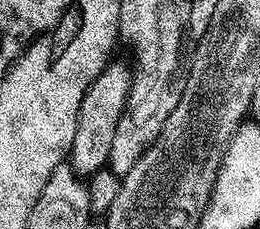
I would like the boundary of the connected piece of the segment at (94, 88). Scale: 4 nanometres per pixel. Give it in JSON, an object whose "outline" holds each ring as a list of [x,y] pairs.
{"outline":[[[114,60],[100,72],[100,76],[96,76],[96,80],[88,88],[80,104],[76,136],[72,140],[68,155],[69,163],[80,176],[95,174],[109,163],[112,139],[116,136],[116,124],[120,124],[120,116],[126,111],[126,101],[133,83],[134,70]]]}

